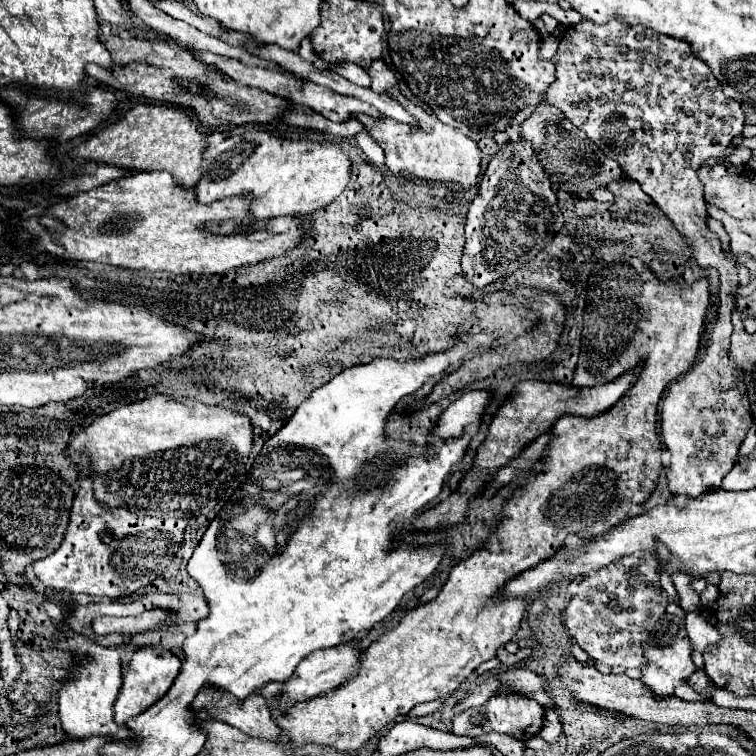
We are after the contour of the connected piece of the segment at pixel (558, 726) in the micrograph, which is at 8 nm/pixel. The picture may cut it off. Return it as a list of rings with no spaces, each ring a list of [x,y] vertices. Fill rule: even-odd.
[[[548,707],[544,713],[544,725],[542,725],[540,737],[546,739],[548,743],[554,743],[560,739],[560,735],[562,735],[562,723],[560,723],[556,711],[552,707]]]

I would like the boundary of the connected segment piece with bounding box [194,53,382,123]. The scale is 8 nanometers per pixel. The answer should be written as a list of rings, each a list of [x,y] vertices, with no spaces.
[[[194,53],[194,57],[200,57],[200,61],[212,65],[212,67],[218,67],[222,73],[228,73],[234,81],[238,81],[240,85],[248,85],[248,87],[256,87],[256,89],[262,89],[270,95],[276,95],[276,97],[284,97],[288,99],[290,103],[298,103],[298,105],[306,105],[310,109],[314,109],[316,113],[324,115],[326,119],[334,121],[334,123],[340,123],[340,121],[348,121],[354,117],[354,113],[366,113],[366,115],[372,115],[372,117],[382,117],[376,109],[372,109],[372,105],[368,103],[362,103],[362,101],[356,101],[352,97],[344,97],[344,95],[338,95],[338,93],[332,93],[330,89],[324,89],[316,83],[310,83],[310,81],[302,81],[302,79],[296,79],[292,75],[286,75],[286,73],[278,73],[278,71],[270,71],[270,69],[260,69],[260,67],[246,67],[244,63],[240,61],[232,61],[232,59],[226,59],[226,57],[216,57],[212,53]]]

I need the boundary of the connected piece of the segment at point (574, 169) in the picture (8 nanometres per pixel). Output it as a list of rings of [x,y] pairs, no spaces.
[[[546,103],[538,105],[536,111],[520,125],[520,137],[532,143],[544,167],[544,175],[558,191],[588,197],[592,191],[606,189],[610,183],[628,181],[620,165],[614,159],[606,157],[604,151],[594,141],[588,141],[586,133],[576,129],[568,119],[564,119],[556,107],[550,107]]]

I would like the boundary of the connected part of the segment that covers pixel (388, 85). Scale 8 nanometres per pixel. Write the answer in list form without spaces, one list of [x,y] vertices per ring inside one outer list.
[[[376,59],[372,63],[372,69],[368,69],[368,75],[372,77],[372,91],[376,91],[376,93],[386,93],[388,89],[398,89],[396,73],[382,59]]]

